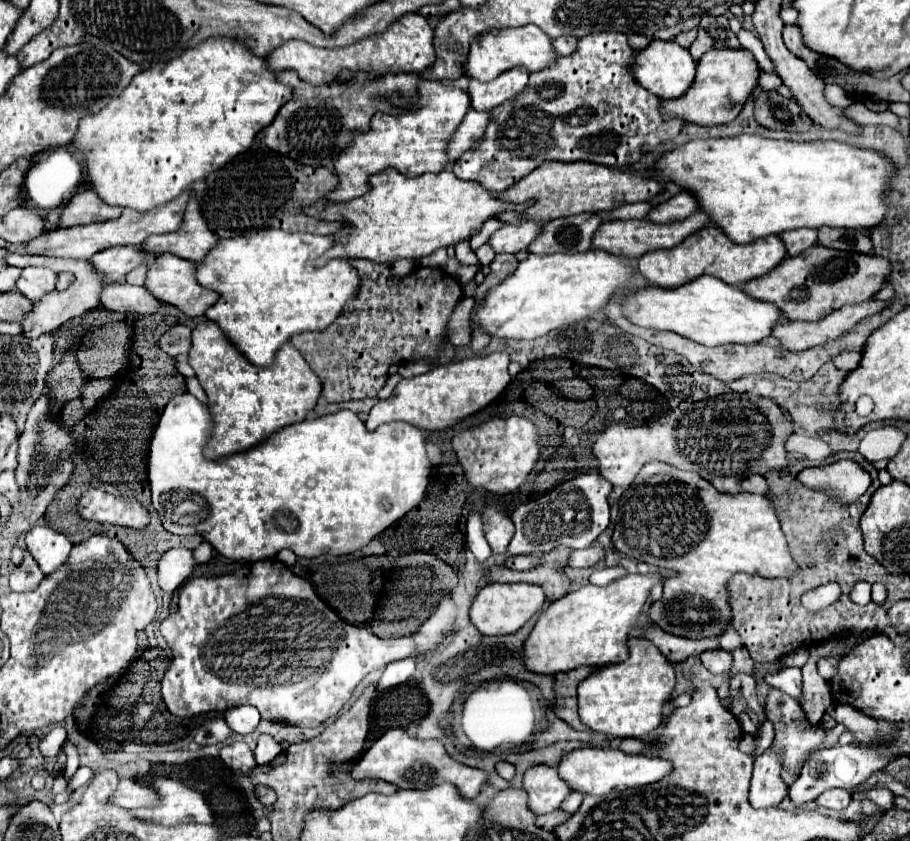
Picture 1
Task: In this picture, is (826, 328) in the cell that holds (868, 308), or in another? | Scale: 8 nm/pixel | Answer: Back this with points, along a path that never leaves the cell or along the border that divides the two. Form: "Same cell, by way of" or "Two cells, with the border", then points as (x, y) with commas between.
Same cell, by way of (847, 322)

